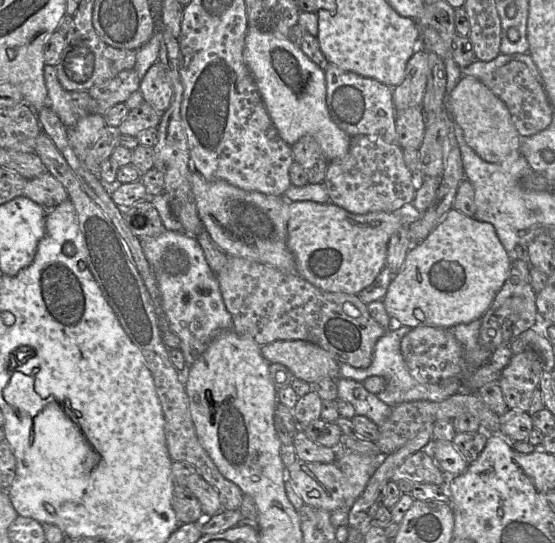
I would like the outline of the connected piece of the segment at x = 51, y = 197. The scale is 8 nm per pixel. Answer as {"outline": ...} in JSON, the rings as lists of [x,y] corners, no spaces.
{"outline":[[[49,172],[29,179],[24,195],[47,210],[69,199],[64,186]]]}

